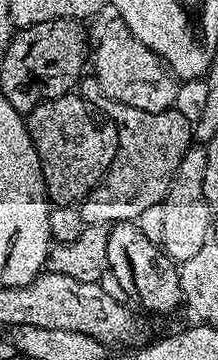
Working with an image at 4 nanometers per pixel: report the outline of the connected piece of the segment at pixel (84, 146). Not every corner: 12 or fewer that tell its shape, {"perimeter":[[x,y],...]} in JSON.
{"perimeter":[[81,94],[25,116],[56,207],[80,205],[108,173],[113,123]]}

